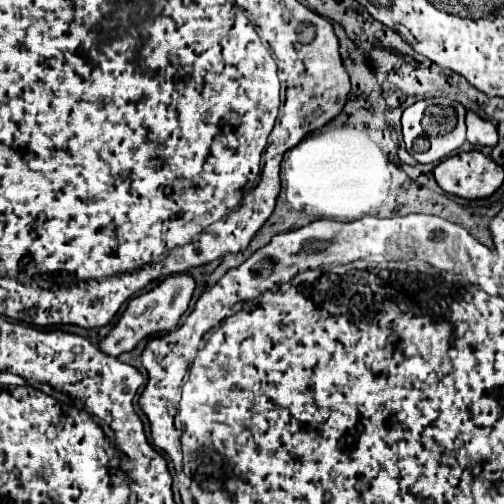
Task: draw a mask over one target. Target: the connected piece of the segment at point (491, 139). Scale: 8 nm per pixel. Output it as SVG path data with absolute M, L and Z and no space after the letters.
M470 110L466 112L466 126L468 126L468 142L472 146L496 146L498 130L490 120L484 120Z

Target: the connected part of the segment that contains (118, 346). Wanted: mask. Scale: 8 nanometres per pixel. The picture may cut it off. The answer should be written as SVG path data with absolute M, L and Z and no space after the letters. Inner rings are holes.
M174 274L174 276L164 278L150 292L144 292L144 294L132 298L128 302L126 310L122 312L120 320L116 322L116 326L110 330L110 334L98 342L98 350L102 350L108 356L120 356L122 352L130 352L140 340L176 328L180 316L188 308L188 302L194 294L194 286L196 286L196 282L190 274Z

